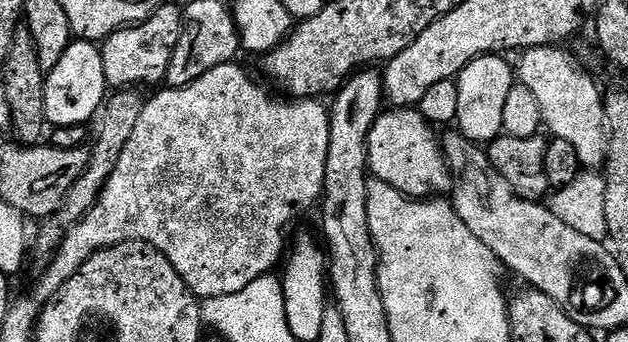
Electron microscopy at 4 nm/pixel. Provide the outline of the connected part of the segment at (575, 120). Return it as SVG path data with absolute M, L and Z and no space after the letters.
M554 44L552 46L536 46L524 51L520 55L521 63L516 63L515 66L516 81L522 86L531 88L535 100L539 100L539 112L544 129L552 137L567 140L567 144L571 144L571 148L575 148L575 153L578 154L582 167L604 167L607 148L609 147L609 134L605 131L603 90L597 87L596 80L575 59L561 49L563 48L560 45Z

